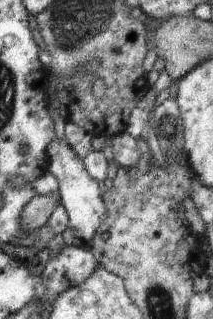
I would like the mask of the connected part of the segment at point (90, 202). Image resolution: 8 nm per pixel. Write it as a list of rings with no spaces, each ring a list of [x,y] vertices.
[[[54,137],[50,141],[50,145],[46,147],[46,155],[48,155],[48,171],[59,183],[60,204],[63,204],[68,214],[68,227],[64,233],[61,233],[65,245],[72,246],[80,243],[83,246],[89,246],[98,227],[104,223],[104,219],[108,215],[98,182],[90,177],[82,160],[77,157],[67,141],[60,141],[58,137]]]

